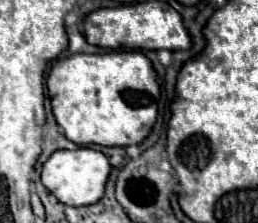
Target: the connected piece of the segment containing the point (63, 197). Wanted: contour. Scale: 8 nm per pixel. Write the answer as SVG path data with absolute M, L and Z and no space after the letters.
M92 148L56 150L42 166L42 184L62 204L68 204L68 206L88 206L88 204L98 202L102 198L108 174L110 174L110 162L98 150L92 150Z

